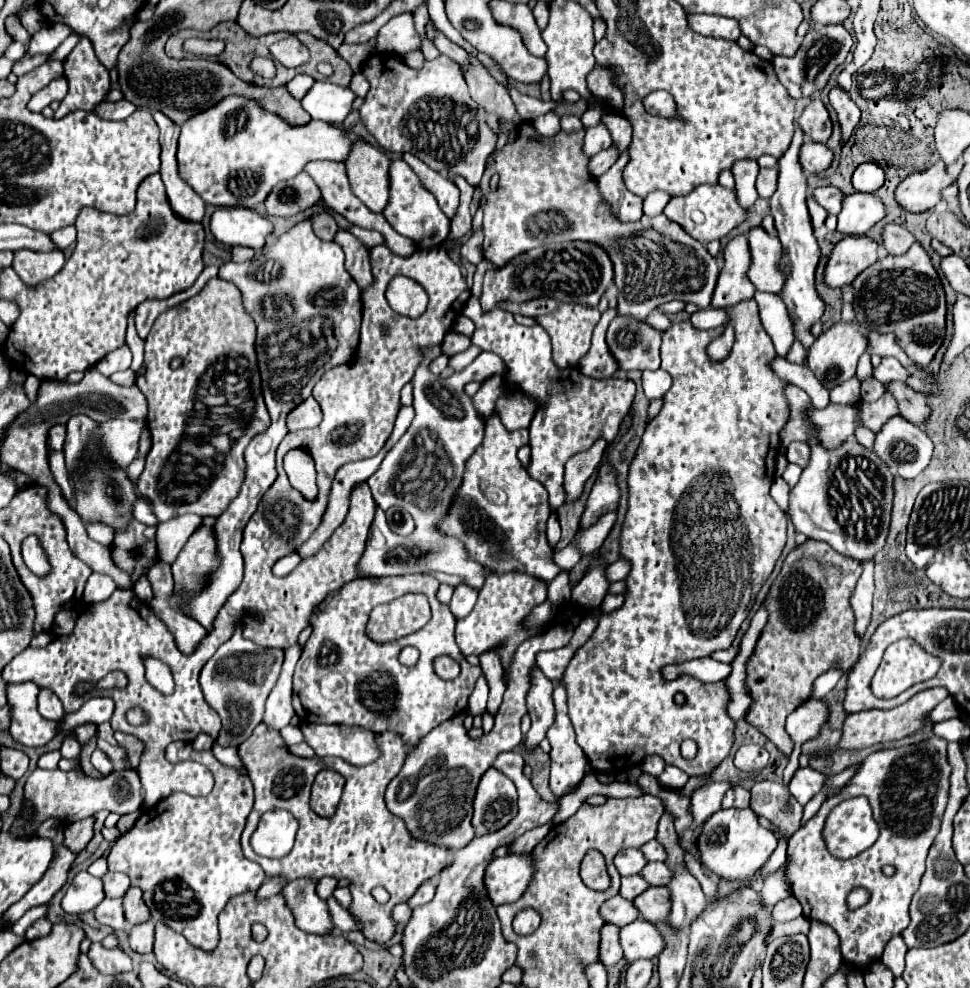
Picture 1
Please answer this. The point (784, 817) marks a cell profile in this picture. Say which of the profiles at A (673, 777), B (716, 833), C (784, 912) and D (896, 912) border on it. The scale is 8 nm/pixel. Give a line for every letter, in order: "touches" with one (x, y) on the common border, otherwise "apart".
A: apart
B: touches (753, 812)
C: apart
D: touches (794, 832)

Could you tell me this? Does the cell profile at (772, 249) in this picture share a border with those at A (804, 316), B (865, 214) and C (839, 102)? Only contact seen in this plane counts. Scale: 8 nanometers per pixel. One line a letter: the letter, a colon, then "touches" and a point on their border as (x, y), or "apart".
A: touches (779, 261)
B: apart
C: apart

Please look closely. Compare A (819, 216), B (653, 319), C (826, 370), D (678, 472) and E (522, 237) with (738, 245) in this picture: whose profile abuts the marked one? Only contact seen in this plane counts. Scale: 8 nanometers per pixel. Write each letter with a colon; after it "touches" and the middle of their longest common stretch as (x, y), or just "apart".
A: apart
B: apart
C: apart
D: touches (739, 302)
E: touches (714, 287)

